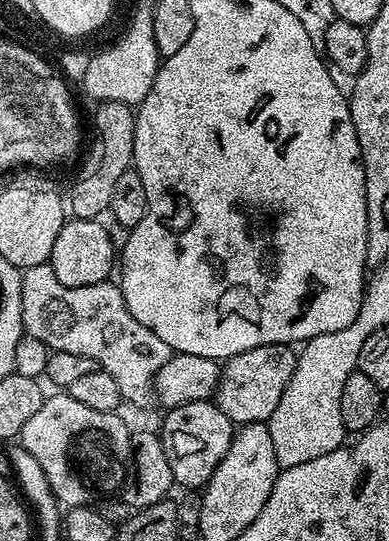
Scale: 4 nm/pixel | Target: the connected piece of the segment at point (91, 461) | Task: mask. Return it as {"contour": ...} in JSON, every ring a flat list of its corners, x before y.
{"contour":[[56,393,53,399,52,396,45,398,42,409,38,409,38,413,34,413,34,417,30,417,30,421,26,421,26,425,20,430,19,446,26,448,38,461,50,489,65,508,92,505,101,497,111,496,121,490,126,479,126,468,130,463,134,439,131,434,128,436,128,427,120,417,116,413,98,413,98,409,81,405,67,393]]}

